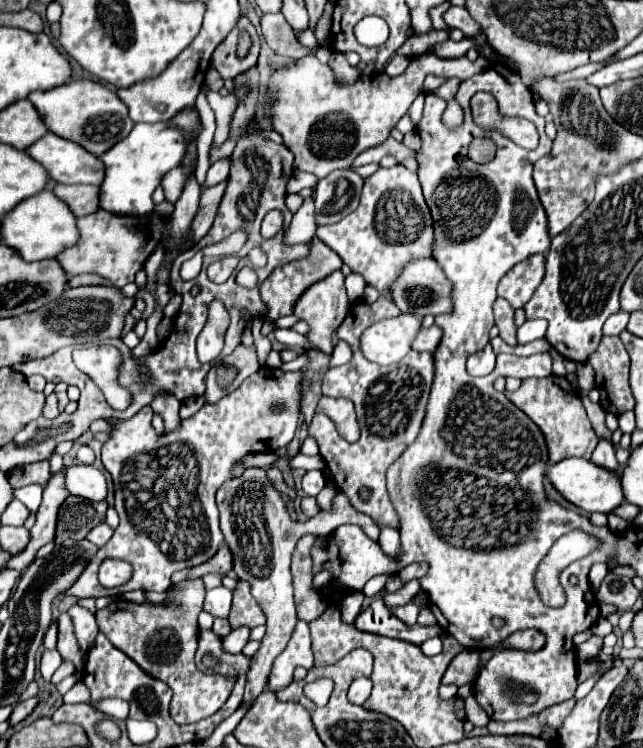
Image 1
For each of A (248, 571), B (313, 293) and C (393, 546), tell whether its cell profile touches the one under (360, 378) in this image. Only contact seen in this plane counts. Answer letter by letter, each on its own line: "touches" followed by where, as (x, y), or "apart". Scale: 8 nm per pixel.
A: touches (355, 507)
B: touches (343, 320)
C: touches (389, 525)

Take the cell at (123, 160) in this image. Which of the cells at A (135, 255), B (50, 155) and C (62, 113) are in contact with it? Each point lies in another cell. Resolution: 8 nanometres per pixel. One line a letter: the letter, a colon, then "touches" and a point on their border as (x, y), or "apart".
A: touches (124, 215)
B: touches (103, 170)
C: touches (117, 142)

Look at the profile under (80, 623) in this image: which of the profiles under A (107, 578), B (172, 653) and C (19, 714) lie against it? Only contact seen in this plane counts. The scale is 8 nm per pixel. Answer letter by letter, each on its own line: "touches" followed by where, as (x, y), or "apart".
A: apart
B: touches (96, 622)
C: apart

